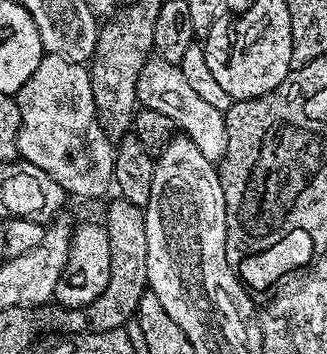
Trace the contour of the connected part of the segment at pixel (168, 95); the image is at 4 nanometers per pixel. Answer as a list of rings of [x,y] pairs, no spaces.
[[[157,55],[151,56],[143,64],[136,83],[136,91],[139,106],[168,115],[174,126],[181,130],[189,141],[196,143],[196,148],[200,151],[200,155],[204,155],[204,159],[215,163],[221,162],[228,145],[226,114],[223,110],[210,106],[206,100],[200,99],[200,95],[196,95],[188,79],[184,79],[181,64],[166,62]]]

